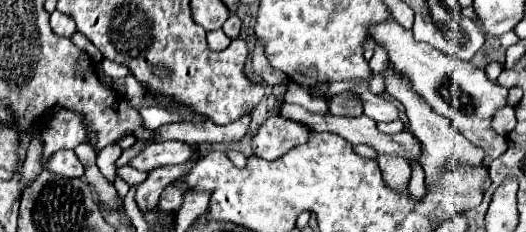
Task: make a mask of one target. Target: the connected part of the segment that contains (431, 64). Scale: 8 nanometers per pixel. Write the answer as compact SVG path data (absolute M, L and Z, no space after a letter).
M394 19L372 25L372 29L368 29L368 39L386 49L392 69L408 79L410 89L422 97L424 103L428 103L438 115L448 117L460 135L464 135L472 145L484 149L490 159L496 159L502 153L496 151L496 145L504 147L504 139L498 141L496 133L490 129L490 119L500 107L506 105L508 89L488 81L484 69L474 67L470 61L464 63L458 57L448 57L446 53L416 41L412 31L406 31Z

